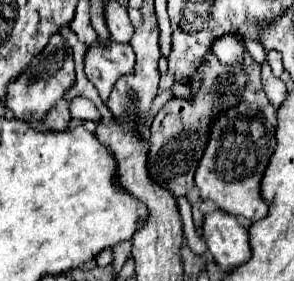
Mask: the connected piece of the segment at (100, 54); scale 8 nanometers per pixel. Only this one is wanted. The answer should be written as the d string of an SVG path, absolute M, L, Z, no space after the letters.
M108 40L106 46L92 44L84 58L86 78L96 86L100 98L106 102L114 82L120 76L132 74L134 70L134 50L130 44L118 44Z

